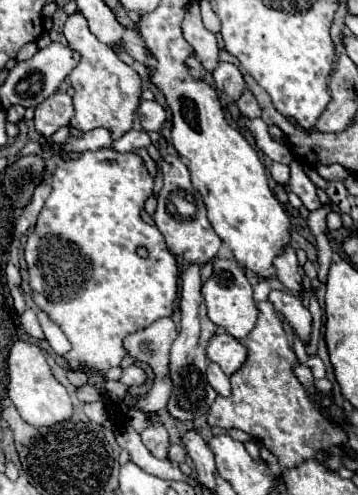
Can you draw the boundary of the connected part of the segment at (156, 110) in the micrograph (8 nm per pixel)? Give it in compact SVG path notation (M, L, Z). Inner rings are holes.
M141 101L139 107L137 107L137 115L139 115L139 121L141 121L141 127L149 133L149 131L159 131L161 125L165 123L165 109L155 103L155 101Z

